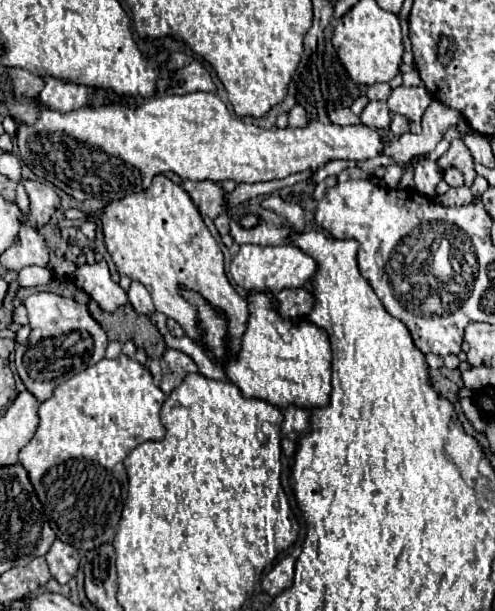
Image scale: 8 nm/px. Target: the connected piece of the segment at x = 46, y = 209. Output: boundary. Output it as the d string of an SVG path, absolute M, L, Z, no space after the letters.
M22 180L28 198L30 198L30 218L36 226L44 226L46 222L50 222L54 210L60 206L60 198L58 194L46 186L44 182L38 180Z

